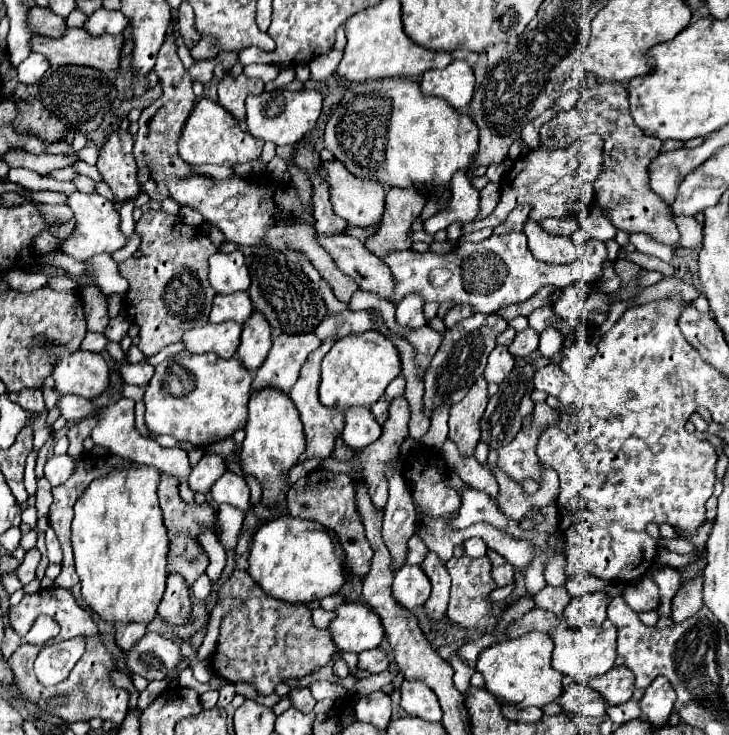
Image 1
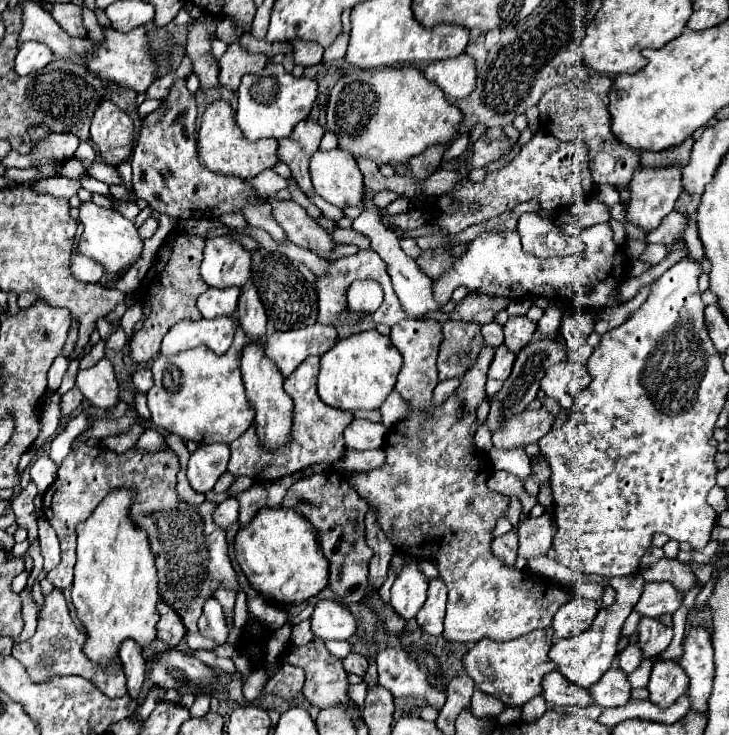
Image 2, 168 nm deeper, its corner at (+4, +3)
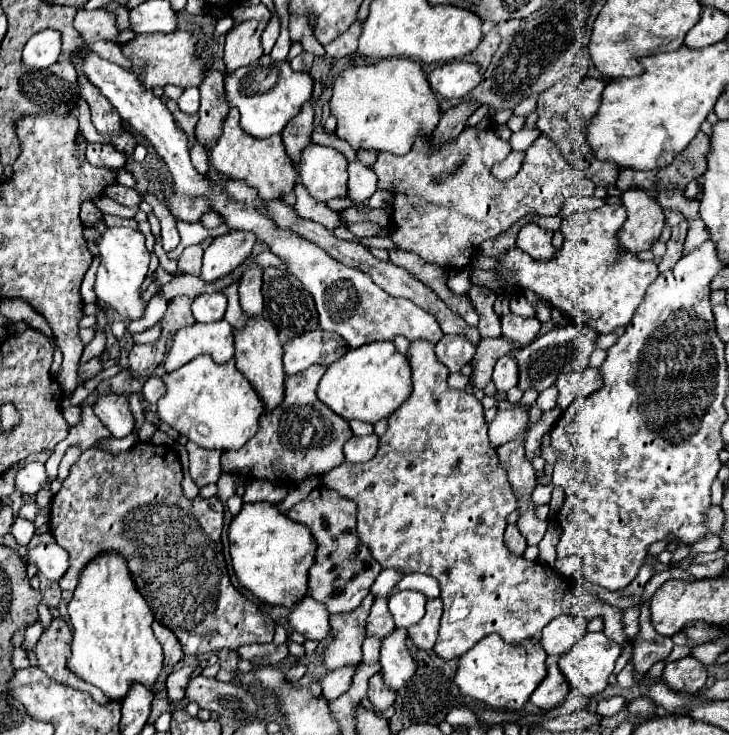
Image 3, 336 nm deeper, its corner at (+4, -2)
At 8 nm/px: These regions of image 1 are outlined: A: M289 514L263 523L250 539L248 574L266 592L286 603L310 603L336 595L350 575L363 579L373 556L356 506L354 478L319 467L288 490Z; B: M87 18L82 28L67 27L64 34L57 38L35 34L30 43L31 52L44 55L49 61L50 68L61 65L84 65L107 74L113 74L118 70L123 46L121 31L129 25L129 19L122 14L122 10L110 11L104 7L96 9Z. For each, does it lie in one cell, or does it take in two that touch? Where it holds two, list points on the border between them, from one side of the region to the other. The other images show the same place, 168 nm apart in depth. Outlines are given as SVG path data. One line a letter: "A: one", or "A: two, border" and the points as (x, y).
A: two, border (288, 515), (315, 520), (329, 528), (341, 544), (348, 573)
B: two, border (80, 28), (83, 28), (91, 35), (120, 34)

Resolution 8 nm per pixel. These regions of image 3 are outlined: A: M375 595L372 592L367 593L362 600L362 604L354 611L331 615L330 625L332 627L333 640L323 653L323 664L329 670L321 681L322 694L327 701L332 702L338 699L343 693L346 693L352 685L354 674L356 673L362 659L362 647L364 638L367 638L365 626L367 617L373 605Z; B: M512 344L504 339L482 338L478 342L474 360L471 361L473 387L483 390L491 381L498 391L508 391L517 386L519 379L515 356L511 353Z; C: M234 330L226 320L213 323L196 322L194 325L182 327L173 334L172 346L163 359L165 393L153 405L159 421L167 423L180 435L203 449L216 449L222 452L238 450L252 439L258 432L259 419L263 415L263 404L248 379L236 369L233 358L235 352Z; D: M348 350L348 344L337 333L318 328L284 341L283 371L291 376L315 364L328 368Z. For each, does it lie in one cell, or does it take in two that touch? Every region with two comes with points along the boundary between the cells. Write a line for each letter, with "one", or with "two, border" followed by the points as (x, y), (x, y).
A: two, border (358, 664), (346, 664), (329, 670)
B: two, border (510, 353), (502, 355), (495, 362), (490, 376), (491, 380)
C: two, border (232, 358), (218, 363), (208, 354), (202, 353), (167, 373)
D: one

